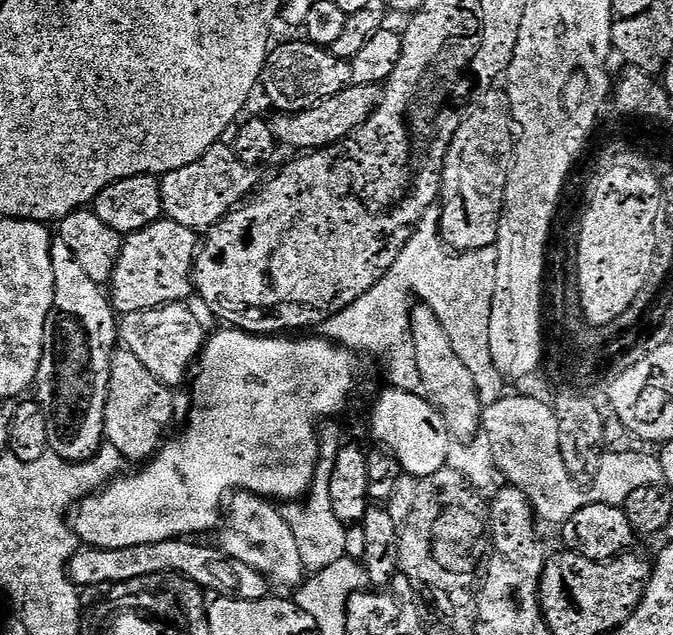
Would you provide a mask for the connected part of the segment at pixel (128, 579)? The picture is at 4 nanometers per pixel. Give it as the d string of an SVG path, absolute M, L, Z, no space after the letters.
M177 538L116 550L84 548L70 560L67 577L71 584L79 589L91 589L104 585L130 584L140 577L154 574L174 573L194 582L203 591L212 591L212 594L227 594L242 600L261 600L266 596L270 584L259 572L237 560L218 554L215 556L210 549L199 548L192 543L196 542Z

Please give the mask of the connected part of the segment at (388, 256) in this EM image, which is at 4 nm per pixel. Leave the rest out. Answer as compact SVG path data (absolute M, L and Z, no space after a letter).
M349 139L340 140L336 144L297 156L300 157L290 161L273 180L266 180L251 199L208 229L204 236L204 249L197 256L195 253L191 283L192 280L196 283L196 292L201 302L233 329L253 334L284 334L287 328L317 329L325 321L334 318L334 314L346 310L350 302L358 302L358 298L362 298L362 294L366 294L366 290L370 290L370 286L374 286L374 282L378 282L378 278L390 270L424 212L430 210L442 196L442 192L436 188L436 164L424 164L424 168L410 168L405 163L392 164L392 152L384 156L384 152L368 148L368 144L360 144L360 148L356 148L356 144L352 144Z

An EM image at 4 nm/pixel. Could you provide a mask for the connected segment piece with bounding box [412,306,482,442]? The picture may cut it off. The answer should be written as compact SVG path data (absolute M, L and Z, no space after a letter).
M425 306L412 309L412 341L416 355L414 371L420 375L423 395L442 414L453 437L457 441L468 442L480 428L482 402L476 389L476 372L454 352L446 330Z

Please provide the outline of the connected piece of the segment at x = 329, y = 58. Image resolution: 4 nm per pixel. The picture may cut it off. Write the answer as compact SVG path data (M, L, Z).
M303 43L273 47L268 53L268 61L264 63L262 92L264 88L277 113L304 112L353 85L352 65L347 59L340 59L317 44Z

